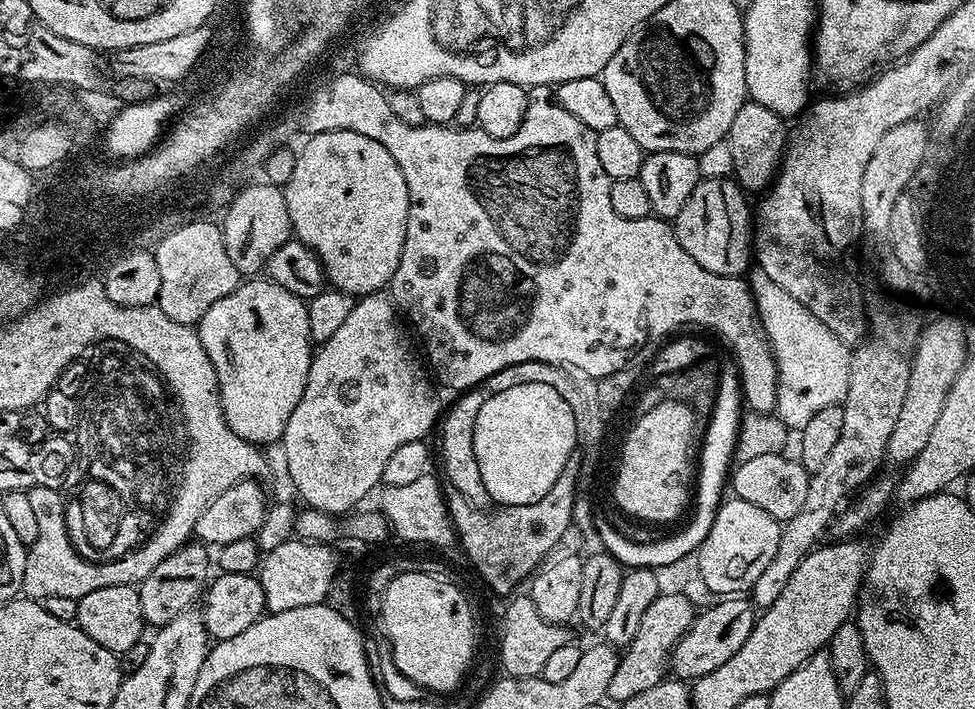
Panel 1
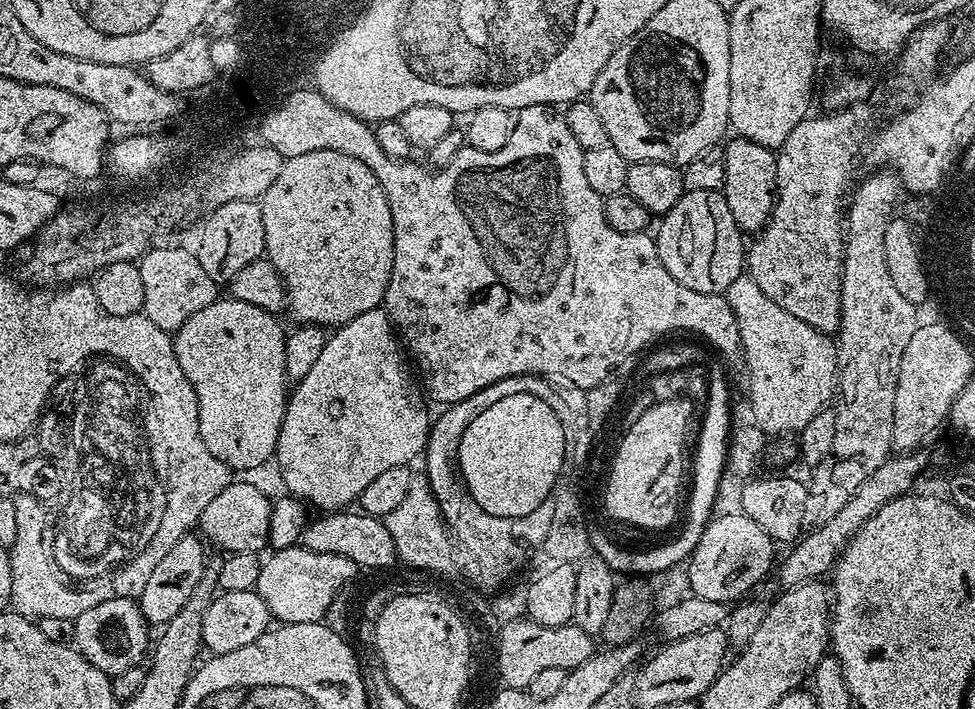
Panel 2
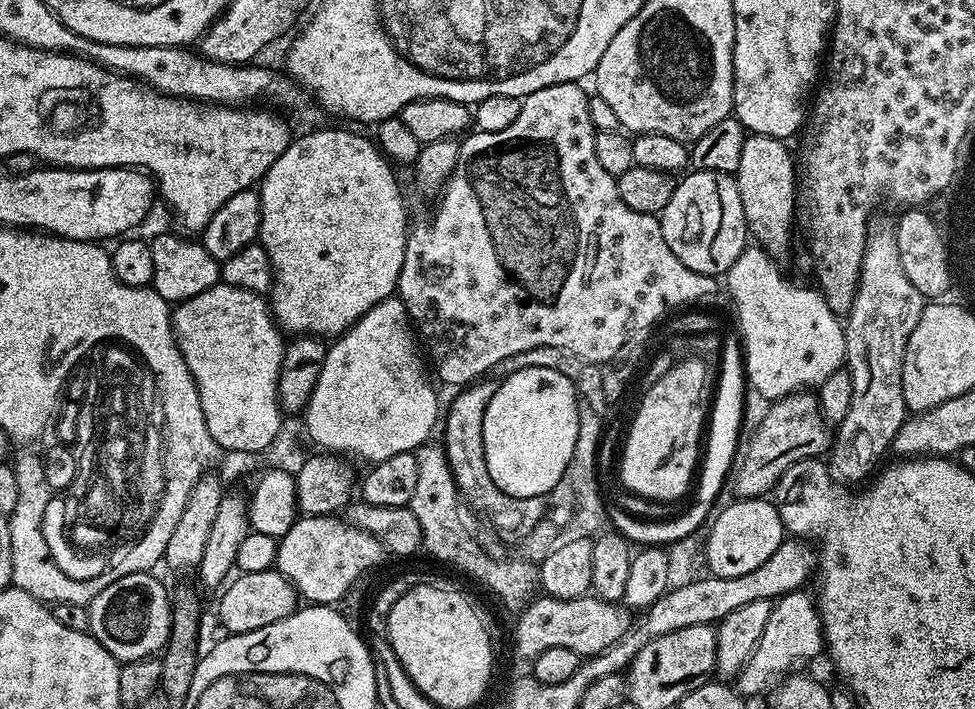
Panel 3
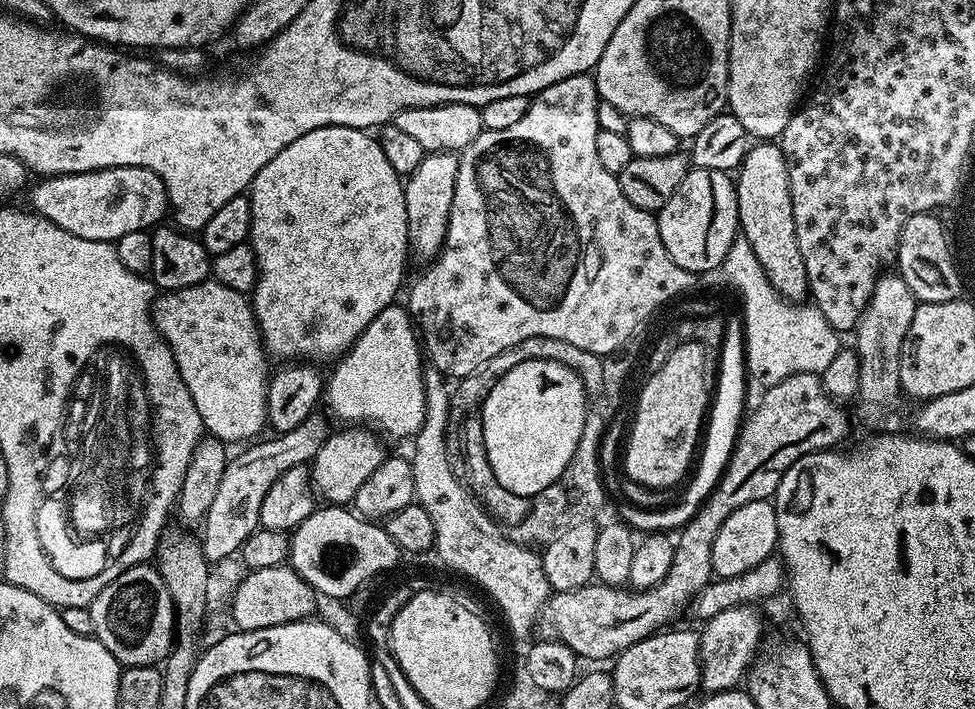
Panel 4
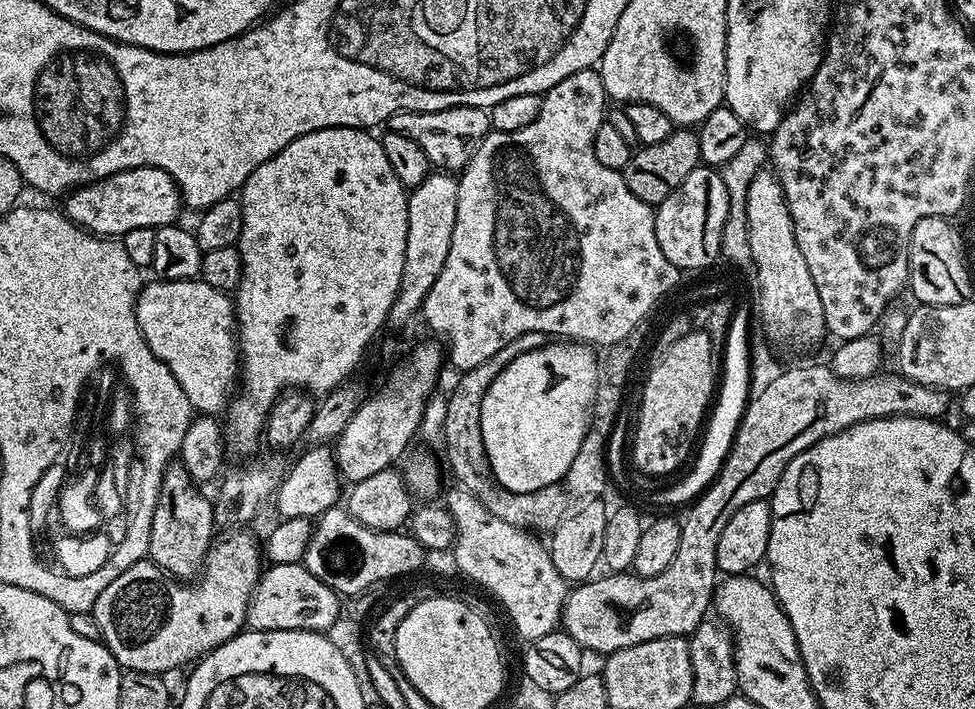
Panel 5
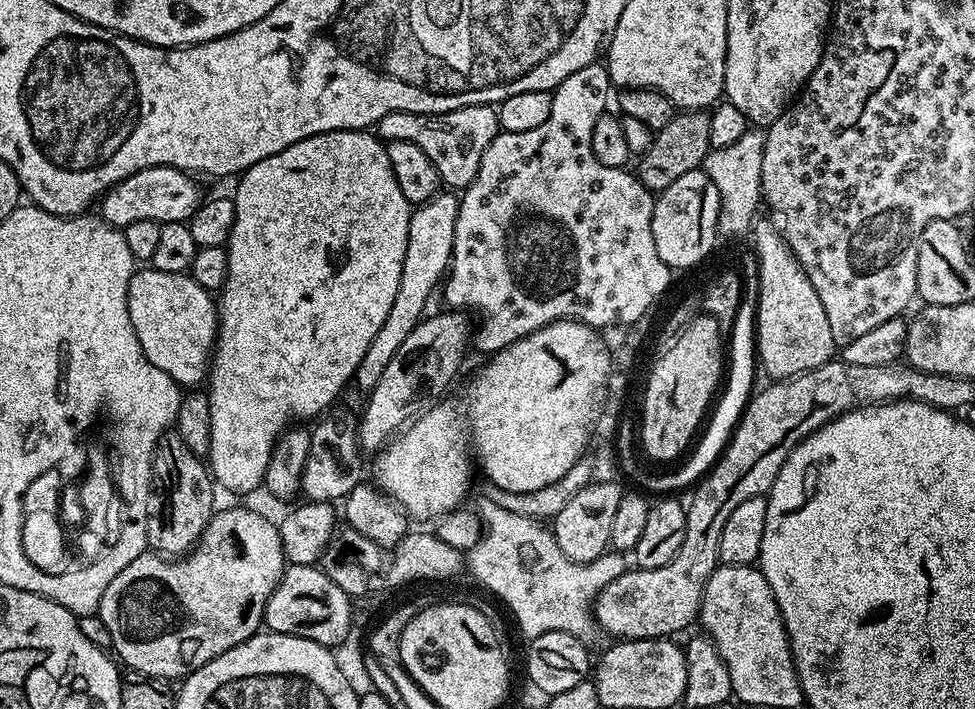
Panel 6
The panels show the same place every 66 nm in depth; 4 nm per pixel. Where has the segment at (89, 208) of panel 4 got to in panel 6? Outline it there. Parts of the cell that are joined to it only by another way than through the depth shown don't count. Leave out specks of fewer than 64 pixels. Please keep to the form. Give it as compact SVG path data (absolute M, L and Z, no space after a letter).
M158 165L157 168L138 170L138 174L130 174L113 188L109 188L98 201L99 219L113 224L115 228L124 229L130 222L146 222L156 220L160 224L166 222L187 222L202 203L200 188L196 185L195 175L177 168Z

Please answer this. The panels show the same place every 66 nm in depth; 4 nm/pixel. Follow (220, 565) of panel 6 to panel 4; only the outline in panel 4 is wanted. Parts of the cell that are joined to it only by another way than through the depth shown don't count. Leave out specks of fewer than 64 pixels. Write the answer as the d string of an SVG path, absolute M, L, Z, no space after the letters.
M151 563L138 564L127 569L120 577L115 578L110 586L106 586L100 594L92 599L90 607L94 618L96 639L104 643L106 650L110 650L110 654L114 654L114 658L120 661L121 665L150 664L156 666L172 651L174 607L168 587L165 586L159 571Z

